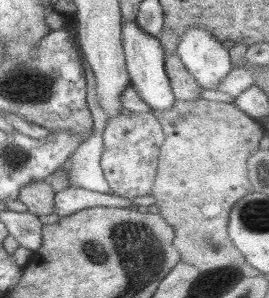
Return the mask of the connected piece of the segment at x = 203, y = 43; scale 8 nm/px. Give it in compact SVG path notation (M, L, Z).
M189 25L177 40L175 53L184 65L184 69L192 75L201 89L215 90L217 83L233 68L230 64L229 51L202 26Z

